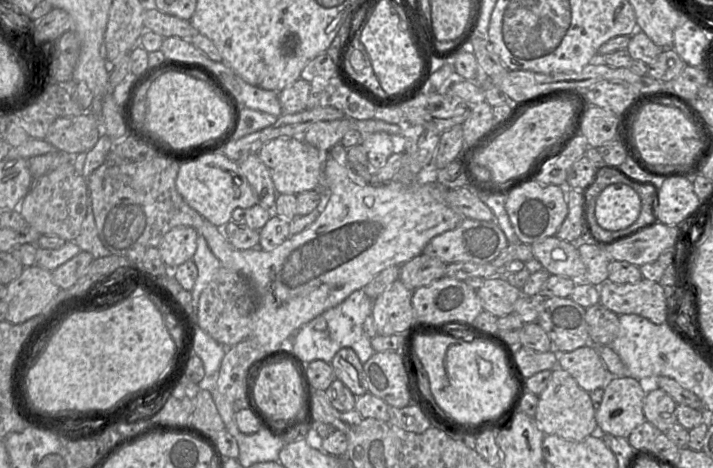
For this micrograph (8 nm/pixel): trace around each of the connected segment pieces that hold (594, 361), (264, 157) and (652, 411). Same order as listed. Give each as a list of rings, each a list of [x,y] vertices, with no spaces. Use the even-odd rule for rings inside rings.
[[[592,344],[558,353],[558,367],[567,371],[586,392],[605,388],[609,380],[609,372]]]
[[[278,137],[264,144],[257,154],[269,170],[278,194],[297,195],[321,187],[327,152],[319,151],[302,138]]]
[[[648,386],[643,412],[658,432],[666,432],[677,423],[676,408],[677,403],[667,392],[658,386]]]

